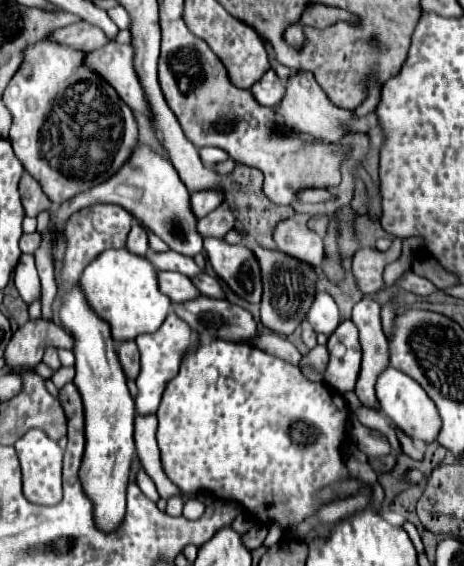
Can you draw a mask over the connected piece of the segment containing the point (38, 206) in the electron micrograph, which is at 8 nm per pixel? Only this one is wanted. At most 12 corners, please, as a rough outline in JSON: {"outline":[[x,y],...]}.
{"outline":[[28,171],[20,179],[20,197],[28,217],[50,209],[50,199]]}

